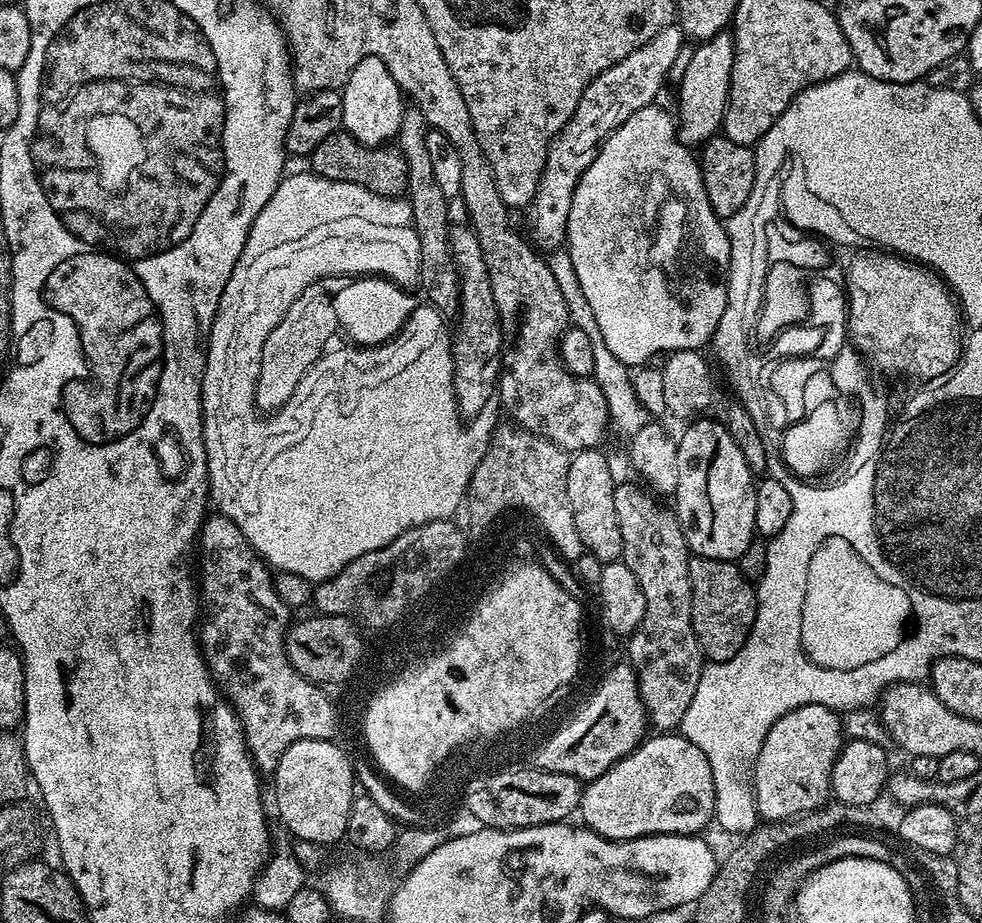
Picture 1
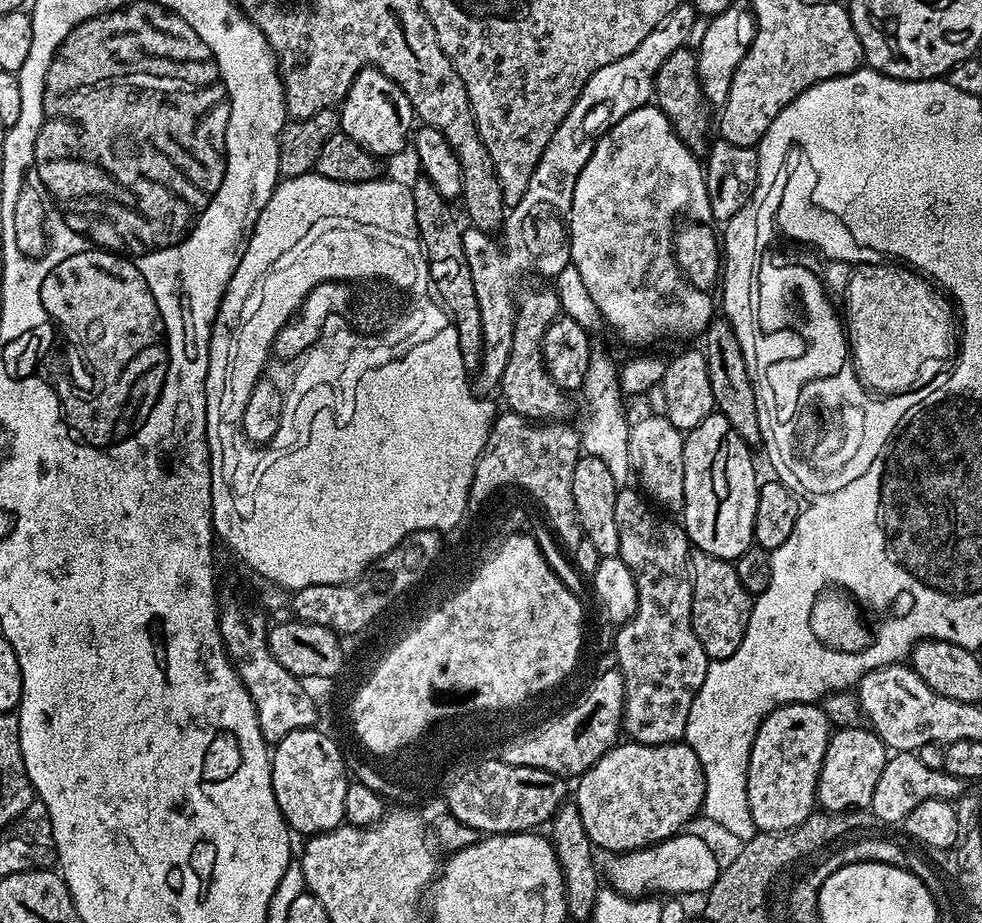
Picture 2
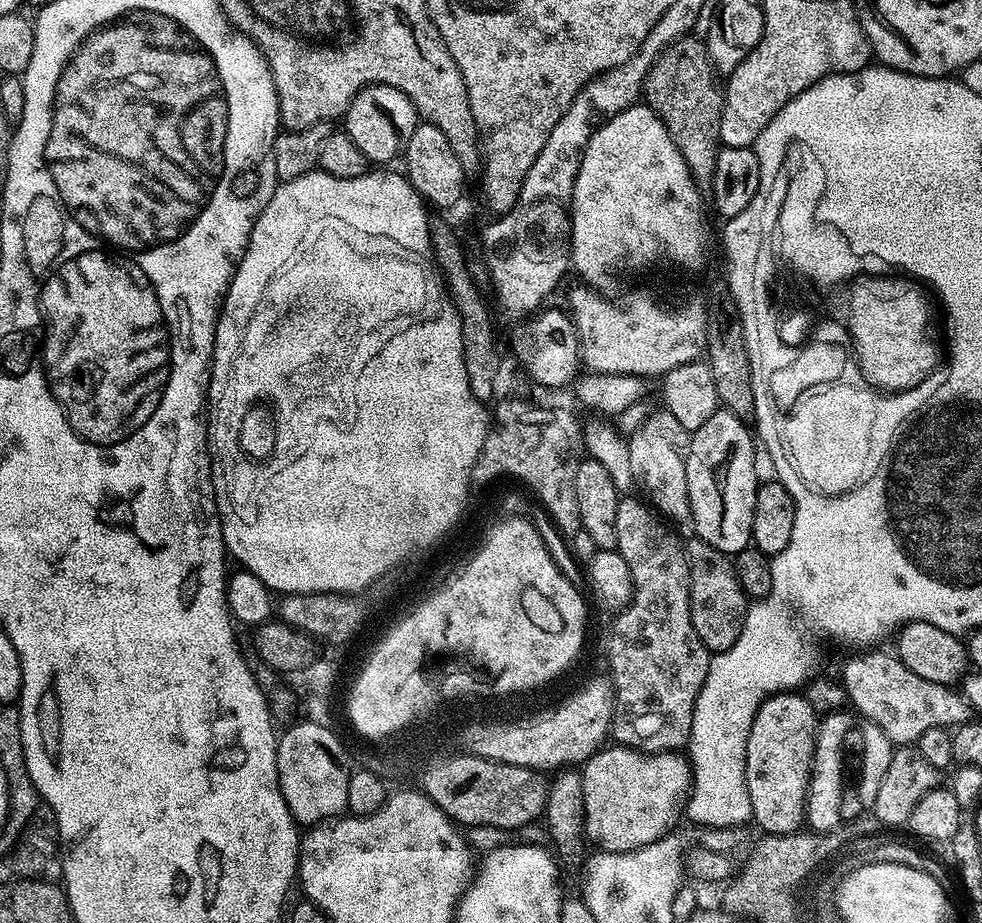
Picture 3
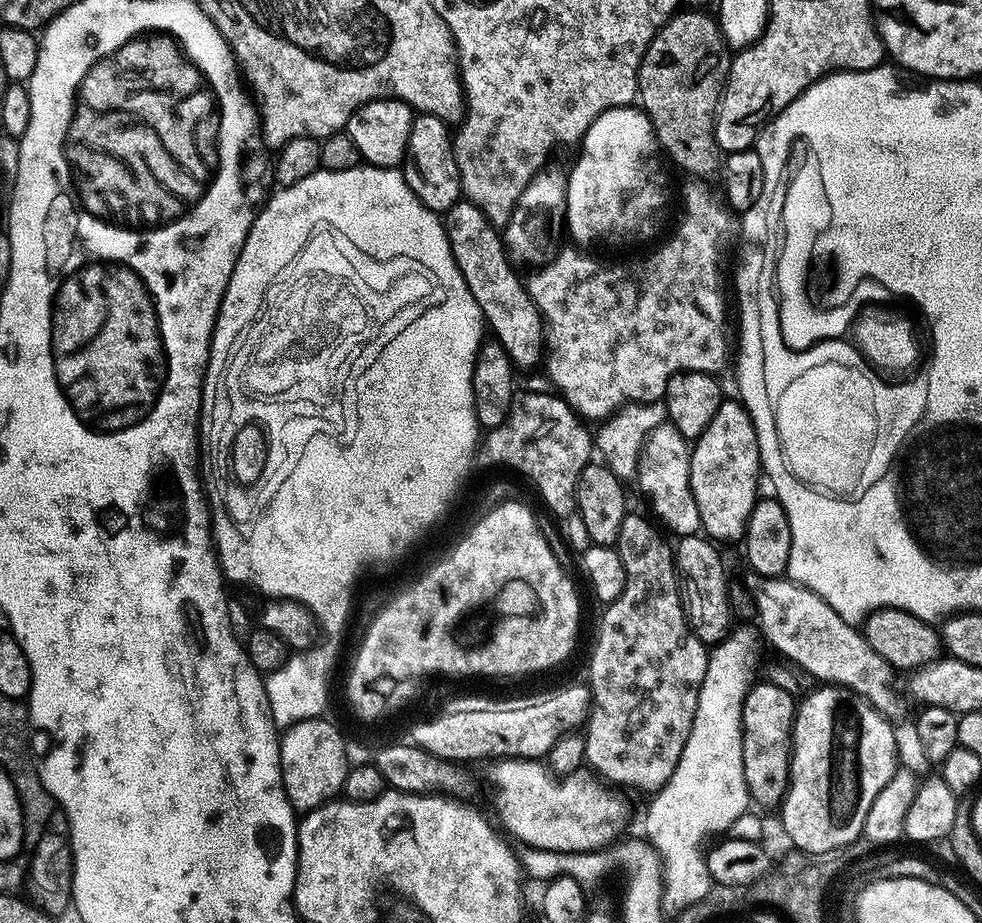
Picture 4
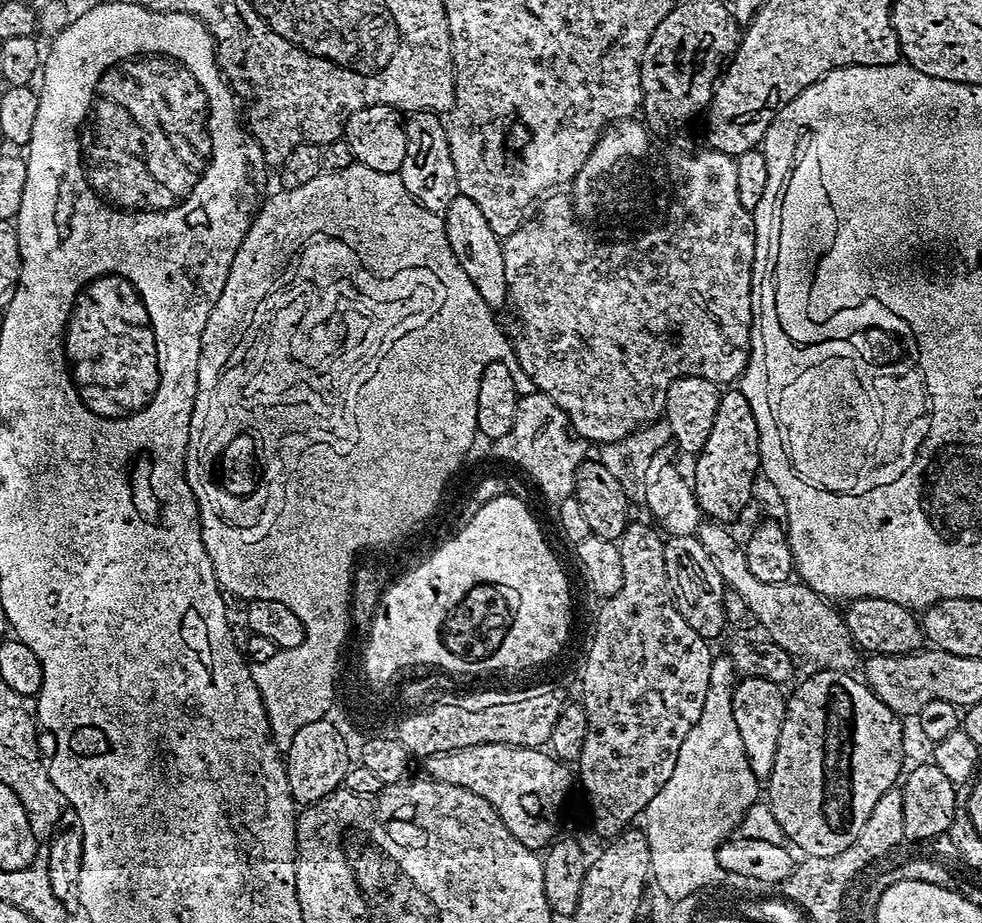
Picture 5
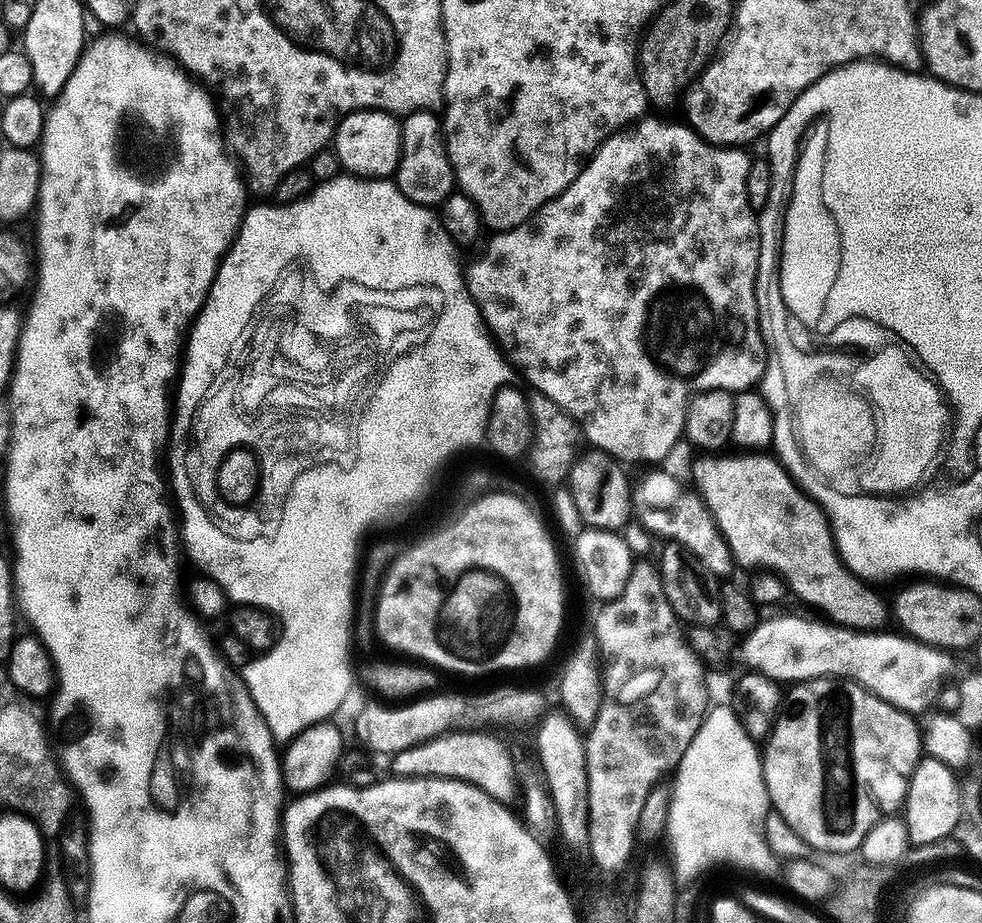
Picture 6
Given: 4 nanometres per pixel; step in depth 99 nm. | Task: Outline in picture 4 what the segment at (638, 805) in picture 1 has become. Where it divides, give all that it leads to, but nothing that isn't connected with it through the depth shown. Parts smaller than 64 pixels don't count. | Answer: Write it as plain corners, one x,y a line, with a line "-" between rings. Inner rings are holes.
511,758
497,759
491,768
492,784
496,787
496,812
504,823
503,831
509,837
516,836
520,832
521,845
551,852
597,852
616,844
621,839
620,831
628,824
628,800
623,796
625,793
613,790
587,767
579,768
577,772
571,772
561,780
556,779
540,762
529,763
525,767
528,769
521,776
521,761

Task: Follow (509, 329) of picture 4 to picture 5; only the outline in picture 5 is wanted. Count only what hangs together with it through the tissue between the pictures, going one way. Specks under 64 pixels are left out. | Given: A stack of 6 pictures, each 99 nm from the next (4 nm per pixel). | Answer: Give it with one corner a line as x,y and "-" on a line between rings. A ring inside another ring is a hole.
462,195
456,196
454,202
450,202
442,219
446,238
450,238
450,250
454,250
454,258
458,258
462,270
466,270
466,278
474,282
478,294
482,294
482,298
493,310
500,310
510,300
502,237
490,230
482,210
478,210
478,205
471,198

